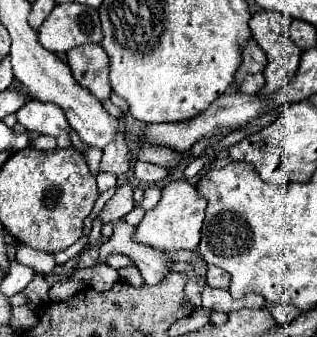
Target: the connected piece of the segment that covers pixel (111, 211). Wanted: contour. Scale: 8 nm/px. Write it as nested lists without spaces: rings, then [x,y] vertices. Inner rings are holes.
[[[124,183],[118,187],[116,195],[104,205],[104,209],[98,213],[98,219],[102,223],[112,223],[112,221],[118,221],[122,219],[126,213],[132,211],[134,207],[134,199],[132,199],[132,185],[130,183]]]

